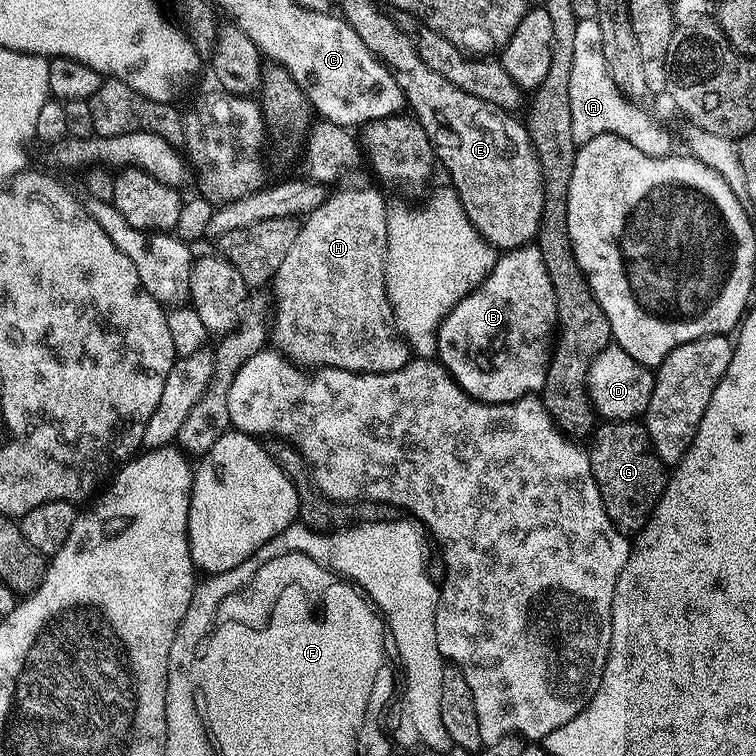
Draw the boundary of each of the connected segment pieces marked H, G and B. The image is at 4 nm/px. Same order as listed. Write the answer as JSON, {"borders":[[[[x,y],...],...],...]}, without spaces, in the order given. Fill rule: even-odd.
{"borders":[[[[360,188],[357,192],[333,191],[325,203],[312,213],[303,217],[297,227],[296,237],[286,253],[282,266],[278,266],[276,276],[270,281],[270,289],[276,295],[276,313],[270,316],[270,340],[275,351],[292,361],[304,370],[319,370],[322,368],[341,368],[347,372],[393,372],[398,370],[410,359],[410,349],[400,331],[396,328],[396,319],[390,306],[390,298],[384,281],[384,263],[388,249],[388,210],[389,201],[384,201],[380,192],[372,188]]],[[[618,420],[601,423],[591,433],[591,440],[592,448],[589,447],[587,449],[588,461],[592,467],[594,482],[598,486],[598,494],[606,506],[606,514],[610,518],[610,522],[614,522],[614,526],[620,532],[635,534],[644,527],[644,524],[656,510],[656,503],[660,501],[660,495],[664,492],[666,466],[658,458],[658,454],[650,442],[648,431],[644,429],[643,423],[636,420]]],[[[535,243],[524,244],[497,255],[496,264],[484,281],[452,307],[436,335],[436,356],[466,394],[487,404],[505,404],[523,396],[543,393],[557,331],[554,286],[550,286],[542,250]]]]}

